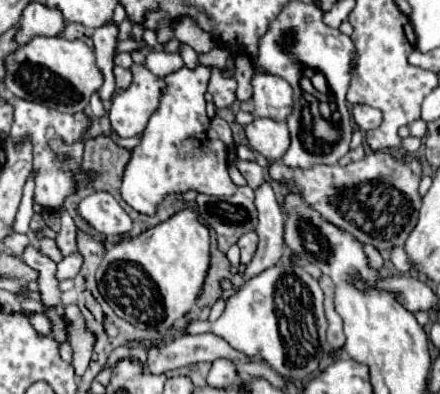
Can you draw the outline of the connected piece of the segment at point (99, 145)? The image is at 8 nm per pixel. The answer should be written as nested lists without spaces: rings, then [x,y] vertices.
[[[100,134],[96,138],[84,140],[84,160],[82,168],[96,172],[96,178],[76,194],[72,194],[66,202],[64,208],[66,212],[74,218],[78,228],[84,228],[86,222],[76,212],[76,206],[82,198],[86,198],[92,192],[110,192],[114,198],[120,198],[120,180],[124,174],[124,164],[128,164],[130,152],[116,146],[108,136]]]

